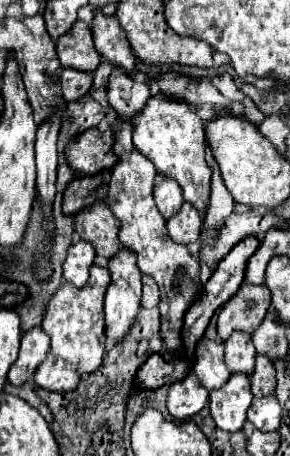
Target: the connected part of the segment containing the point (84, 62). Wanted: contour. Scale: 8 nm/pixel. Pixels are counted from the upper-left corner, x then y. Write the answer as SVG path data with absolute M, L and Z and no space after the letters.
M76 20L70 32L56 40L56 54L62 68L74 68L80 72L94 72L102 56L94 48L90 28Z

